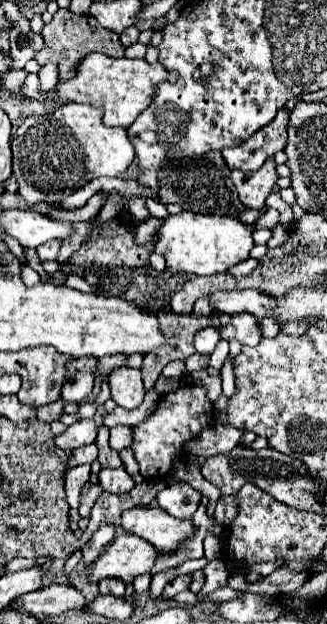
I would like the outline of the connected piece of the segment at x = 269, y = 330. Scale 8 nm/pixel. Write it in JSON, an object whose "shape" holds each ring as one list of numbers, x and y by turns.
{"shape":[[262,319,260,325,262,325,264,337,276,337,280,333,280,323,274,321,274,319]]}

